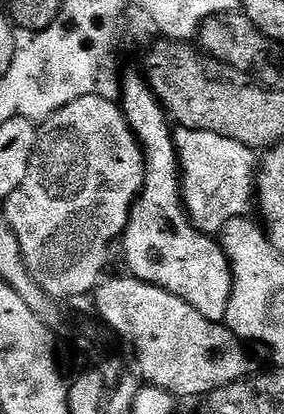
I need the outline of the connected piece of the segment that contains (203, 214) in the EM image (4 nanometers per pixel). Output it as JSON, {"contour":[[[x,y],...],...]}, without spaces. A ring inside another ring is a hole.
{"contour":[[[178,127],[175,130],[174,145],[178,154],[178,170],[182,181],[182,206],[196,230],[214,237],[222,231],[228,221],[251,214],[250,207],[252,211],[252,200],[256,195],[255,148],[240,145],[240,141],[232,141],[228,137],[220,137],[220,133],[204,133],[187,127]]]}

